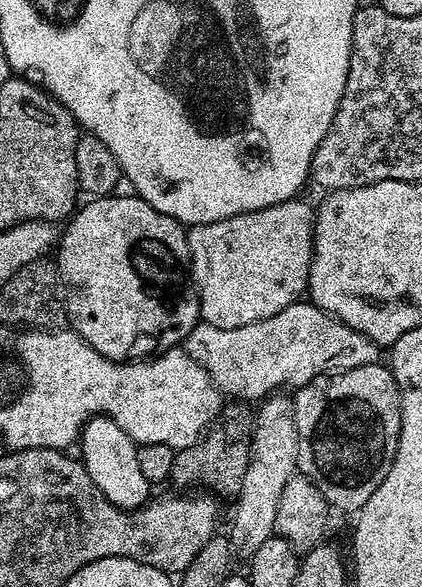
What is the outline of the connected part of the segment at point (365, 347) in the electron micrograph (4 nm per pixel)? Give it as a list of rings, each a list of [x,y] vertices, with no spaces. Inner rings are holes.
[[[309,300],[292,302],[287,308],[283,308],[283,312],[275,312],[275,316],[267,316],[267,320],[255,320],[255,324],[243,324],[243,328],[215,328],[215,324],[207,324],[206,322],[200,321],[197,323],[195,329],[185,338],[183,349],[186,354],[191,356],[191,360],[198,362],[209,373],[211,380],[217,385],[222,395],[229,397],[230,394],[233,398],[257,398],[256,400],[264,400],[270,394],[280,391],[282,388],[289,388],[285,386],[293,386],[292,388],[305,386],[308,383],[305,381],[305,378],[311,381],[313,378],[318,378],[321,374],[342,374],[351,368],[359,368],[363,364],[371,364],[372,362],[378,361],[383,354],[382,347],[378,346],[376,342],[373,342],[359,332],[355,332],[347,324],[343,324],[325,310],[320,310]]]

